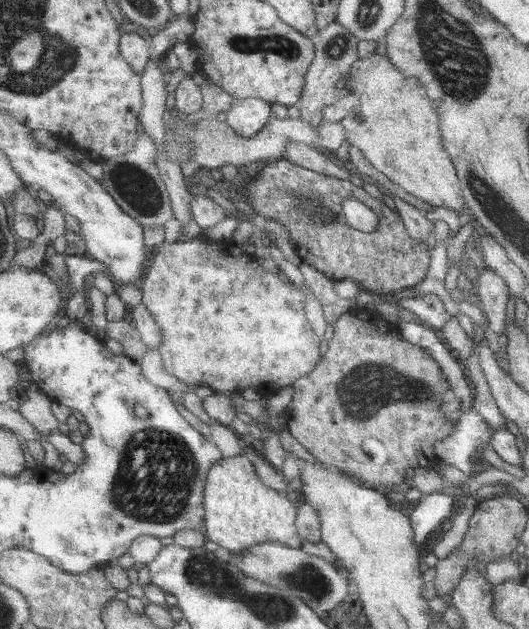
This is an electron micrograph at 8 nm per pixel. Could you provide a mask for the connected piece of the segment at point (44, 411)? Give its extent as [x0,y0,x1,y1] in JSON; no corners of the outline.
[20,383,62,437]

